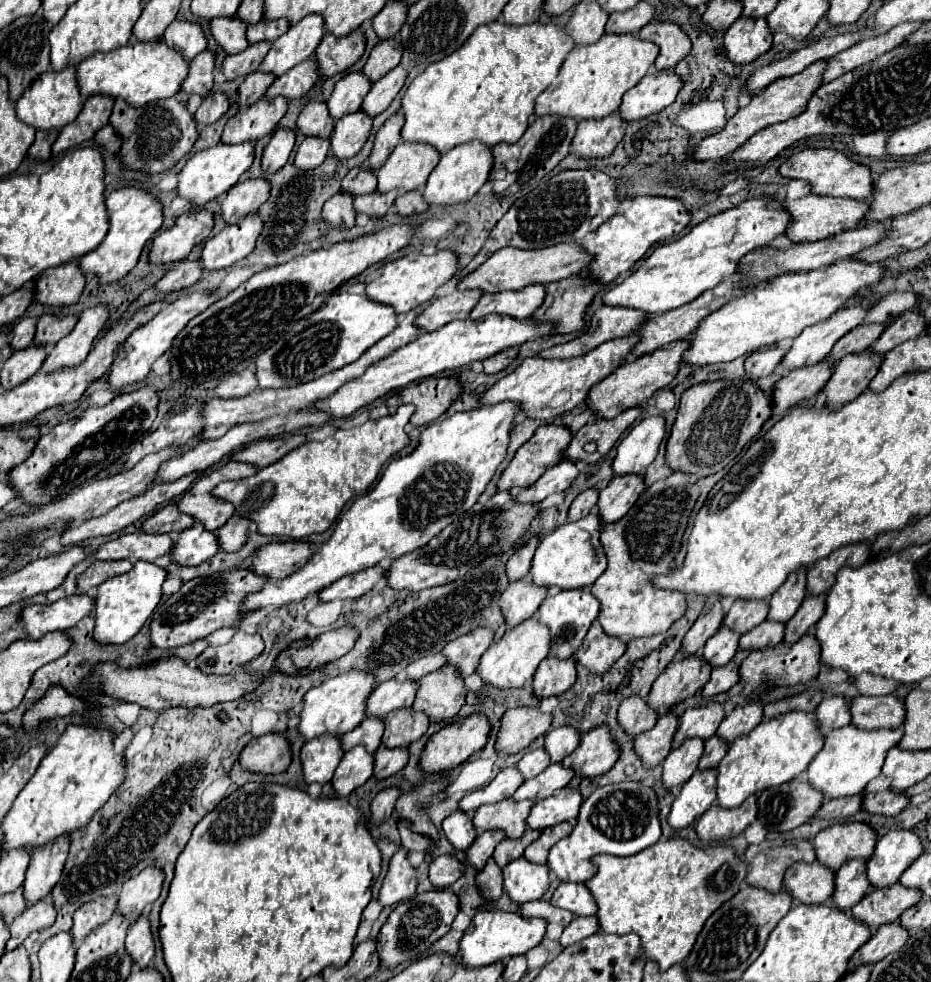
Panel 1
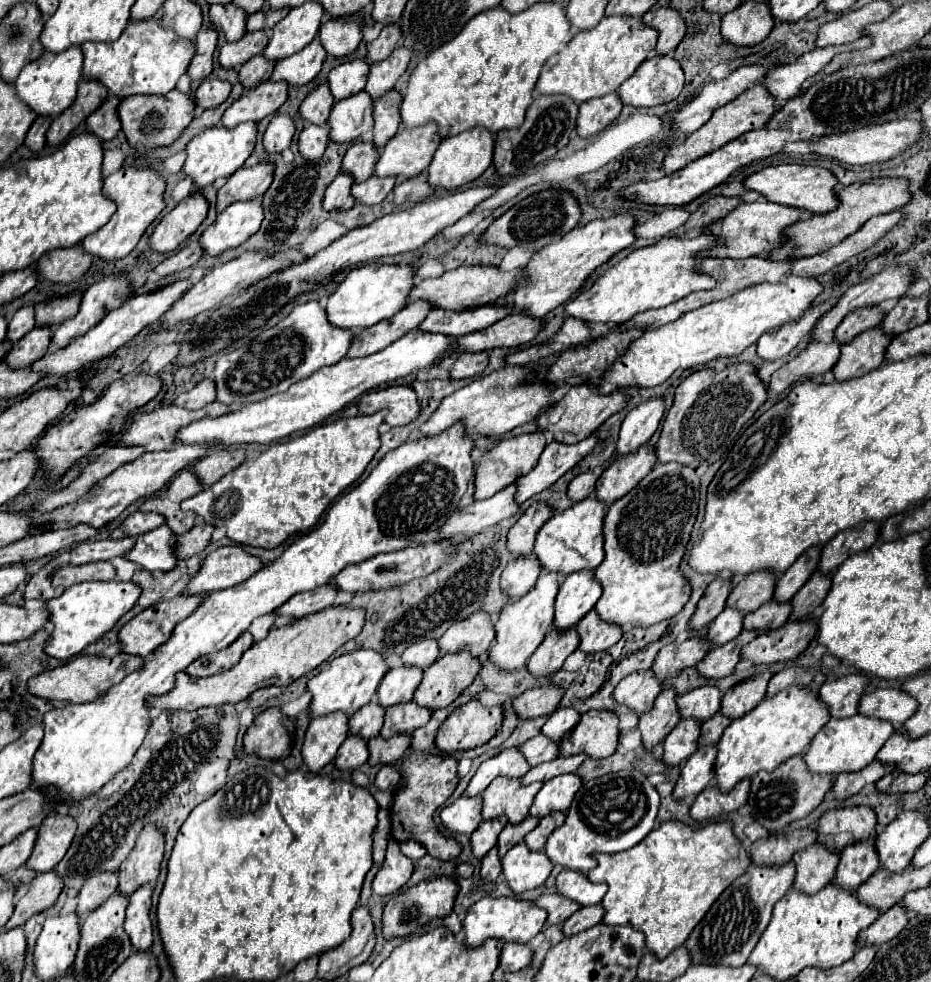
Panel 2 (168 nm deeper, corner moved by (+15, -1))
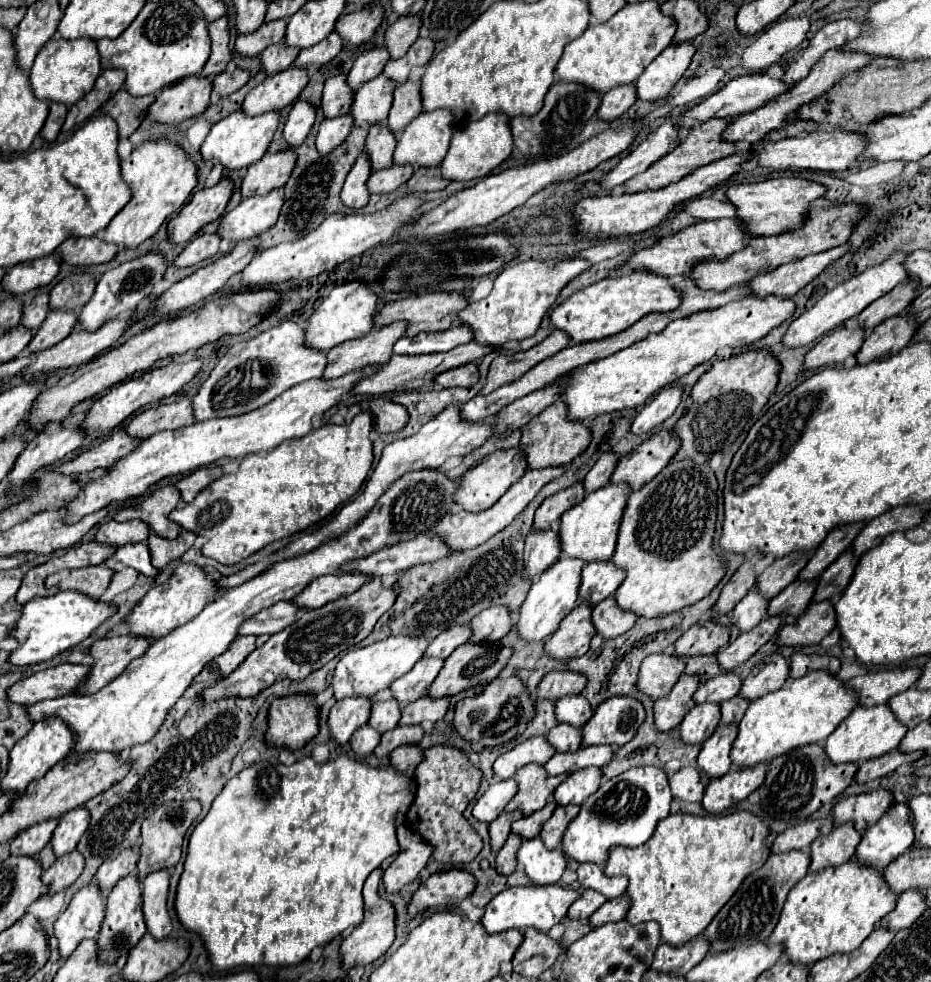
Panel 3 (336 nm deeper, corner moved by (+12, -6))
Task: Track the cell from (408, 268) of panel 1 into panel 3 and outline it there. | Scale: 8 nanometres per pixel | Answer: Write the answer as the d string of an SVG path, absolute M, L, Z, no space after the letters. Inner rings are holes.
M348 282L342 286L336 286L324 300L322 304L314 310L314 314L308 318L306 334L304 334L304 344L308 348L328 352L330 348L364 336L368 330L374 328L372 318L376 314L376 304L378 298L372 294L370 286L364 282Z

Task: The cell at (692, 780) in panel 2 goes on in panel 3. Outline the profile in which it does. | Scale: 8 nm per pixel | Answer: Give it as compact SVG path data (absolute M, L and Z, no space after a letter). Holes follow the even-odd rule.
M730 722L718 726L716 732L704 742L702 752L698 756L698 766L710 778L718 778L730 770L732 766L730 750L732 750L732 742L736 740L736 734L738 734L738 724Z

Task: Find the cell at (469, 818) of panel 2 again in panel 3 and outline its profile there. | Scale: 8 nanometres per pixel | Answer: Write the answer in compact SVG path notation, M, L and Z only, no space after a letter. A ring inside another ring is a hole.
M514 778L494 782L486 790L486 794L476 802L474 816L480 822L492 822L492 820L496 820L502 814L504 806L514 798L516 790L518 790L518 786L516 786L516 780Z

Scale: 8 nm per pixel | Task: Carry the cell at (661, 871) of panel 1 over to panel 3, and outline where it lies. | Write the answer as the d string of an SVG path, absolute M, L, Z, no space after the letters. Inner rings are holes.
M736 810L730 814L706 814L706 816L694 816L694 814L670 814L656 826L652 840L638 848L626 848L620 846L610 852L608 864L604 872L608 876L628 876L628 896L632 898L632 906L628 910L626 920L630 924L642 924L648 920L654 920L662 928L662 942L668 942L672 946L682 946L696 938L700 932L706 930L706 926L712 922L712 918L718 914L718 910L734 896L734 892L740 888L746 876L750 876L754 870L758 870L766 858L770 856L770 846L766 844L766 838L770 834L768 824L746 810Z

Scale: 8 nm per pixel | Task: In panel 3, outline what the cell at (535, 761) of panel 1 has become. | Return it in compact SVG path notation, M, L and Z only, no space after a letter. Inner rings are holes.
M560 722L548 732L548 742L556 748L556 752L576 752L582 744L582 728Z

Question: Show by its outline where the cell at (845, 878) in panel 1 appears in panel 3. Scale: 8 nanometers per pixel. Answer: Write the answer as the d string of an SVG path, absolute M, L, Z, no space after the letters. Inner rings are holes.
M908 802L892 804L886 814L864 830L856 858L868 866L888 866L914 844L914 820Z

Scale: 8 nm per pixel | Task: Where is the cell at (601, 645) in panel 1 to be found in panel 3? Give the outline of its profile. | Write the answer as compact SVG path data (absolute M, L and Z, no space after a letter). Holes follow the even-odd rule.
M608 596L600 604L596 604L594 612L592 612L592 622L602 638L616 638L616 636L628 632L634 626L636 618L638 616L634 612L622 610L616 604L614 596Z

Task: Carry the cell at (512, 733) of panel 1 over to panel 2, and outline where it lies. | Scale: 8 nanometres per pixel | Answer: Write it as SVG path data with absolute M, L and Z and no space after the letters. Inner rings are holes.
M549 685L549 687L535 687L527 689L523 695L513 699L513 711L519 721L537 719L541 715L551 715L563 695L563 689Z

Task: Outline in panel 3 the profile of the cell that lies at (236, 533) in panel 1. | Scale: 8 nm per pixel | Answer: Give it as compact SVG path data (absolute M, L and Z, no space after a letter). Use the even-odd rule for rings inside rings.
M182 530L174 540L166 540L156 536L154 532L148 534L148 548L150 548L150 556L152 556L152 566L162 570L166 568L172 560L180 558L196 540L194 532Z

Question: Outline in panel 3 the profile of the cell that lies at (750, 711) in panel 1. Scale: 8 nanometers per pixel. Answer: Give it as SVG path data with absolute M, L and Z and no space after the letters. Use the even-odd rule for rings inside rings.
M770 654L764 660L764 666L752 672L740 690L740 696L748 700L756 700L772 690L778 690L790 678L790 662L782 654Z

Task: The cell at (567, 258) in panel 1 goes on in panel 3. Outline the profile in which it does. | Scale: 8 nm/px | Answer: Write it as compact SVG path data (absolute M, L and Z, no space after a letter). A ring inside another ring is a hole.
M434 292L424 296L412 296L406 300L398 300L392 304L386 304L380 312L374 316L376 326L386 326L392 322L406 322L404 336L412 338L420 332L442 332L452 326L452 316L460 312L460 308L466 304L464 296L452 292Z

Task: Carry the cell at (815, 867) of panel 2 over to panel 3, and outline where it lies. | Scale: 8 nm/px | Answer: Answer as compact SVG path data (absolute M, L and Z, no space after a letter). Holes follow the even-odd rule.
M854 822L840 824L830 834L818 836L810 844L810 856L812 856L810 870L820 872L826 866L838 866L848 862L854 856L860 840L862 832L854 828Z

